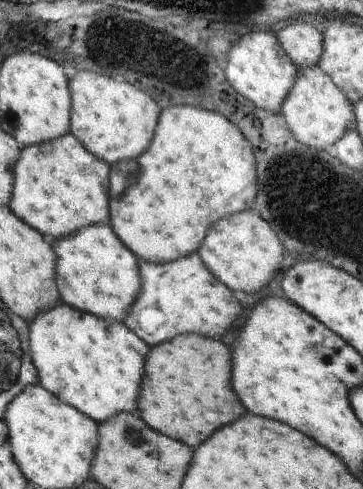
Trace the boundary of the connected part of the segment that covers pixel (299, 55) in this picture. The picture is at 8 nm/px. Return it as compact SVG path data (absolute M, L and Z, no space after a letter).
M294 18L276 34L279 45L301 70L319 64L323 53L323 33L311 24Z

